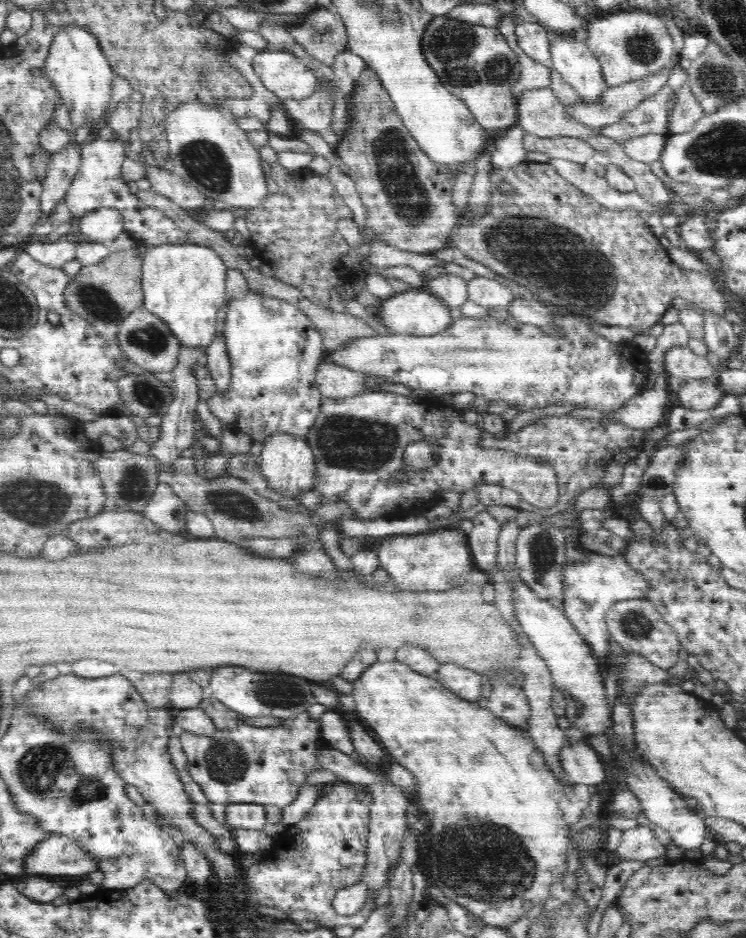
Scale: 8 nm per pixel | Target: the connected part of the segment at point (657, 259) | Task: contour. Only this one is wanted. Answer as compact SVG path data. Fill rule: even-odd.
M526 161L515 168L494 168L491 178L492 204L486 208L486 216L477 218L466 213L452 229L448 245L457 253L484 264L520 286L526 286L529 294L536 294L540 302L548 302L551 308L588 316L592 318L590 321L600 325L624 326L638 335L661 322L674 298L686 300L699 311L724 317L728 294L722 295L714 279L674 264L667 250L640 217L640 211L615 211L602 206L558 175L550 163ZM502 182L512 184L512 194L502 194L497 190Z

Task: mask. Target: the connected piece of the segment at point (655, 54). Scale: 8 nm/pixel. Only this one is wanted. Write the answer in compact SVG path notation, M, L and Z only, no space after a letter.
M639 8L613 12L606 18L593 19L585 28L585 33L585 43L599 60L604 80L609 87L656 74L668 66L675 54L672 37L662 16Z

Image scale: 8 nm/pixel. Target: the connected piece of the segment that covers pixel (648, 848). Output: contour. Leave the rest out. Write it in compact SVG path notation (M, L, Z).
M642 825L623 831L616 854L624 861L649 863L666 860L669 857L668 847L658 841L654 826Z

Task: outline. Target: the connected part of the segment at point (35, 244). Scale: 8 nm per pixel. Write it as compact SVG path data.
M62 238L54 243L32 240L32 244L28 245L24 251L41 264L62 268L67 261L76 259L75 243Z

